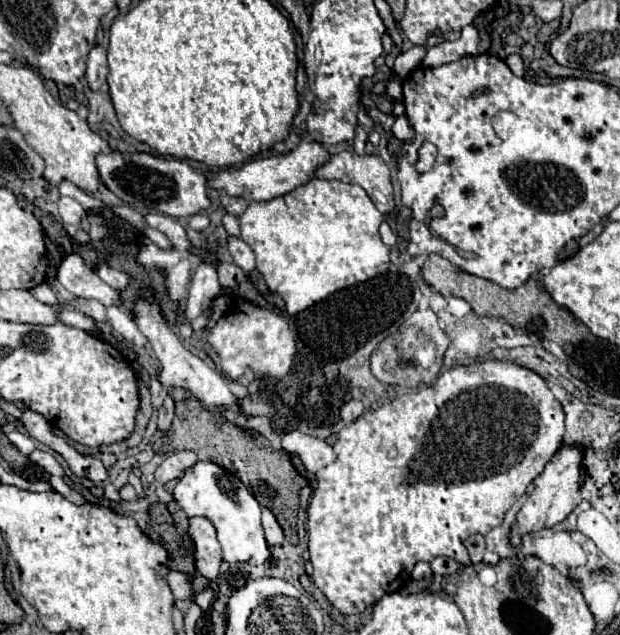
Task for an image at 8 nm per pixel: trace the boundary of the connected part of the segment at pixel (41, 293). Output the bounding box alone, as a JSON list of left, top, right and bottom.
[32,283,56,303]

